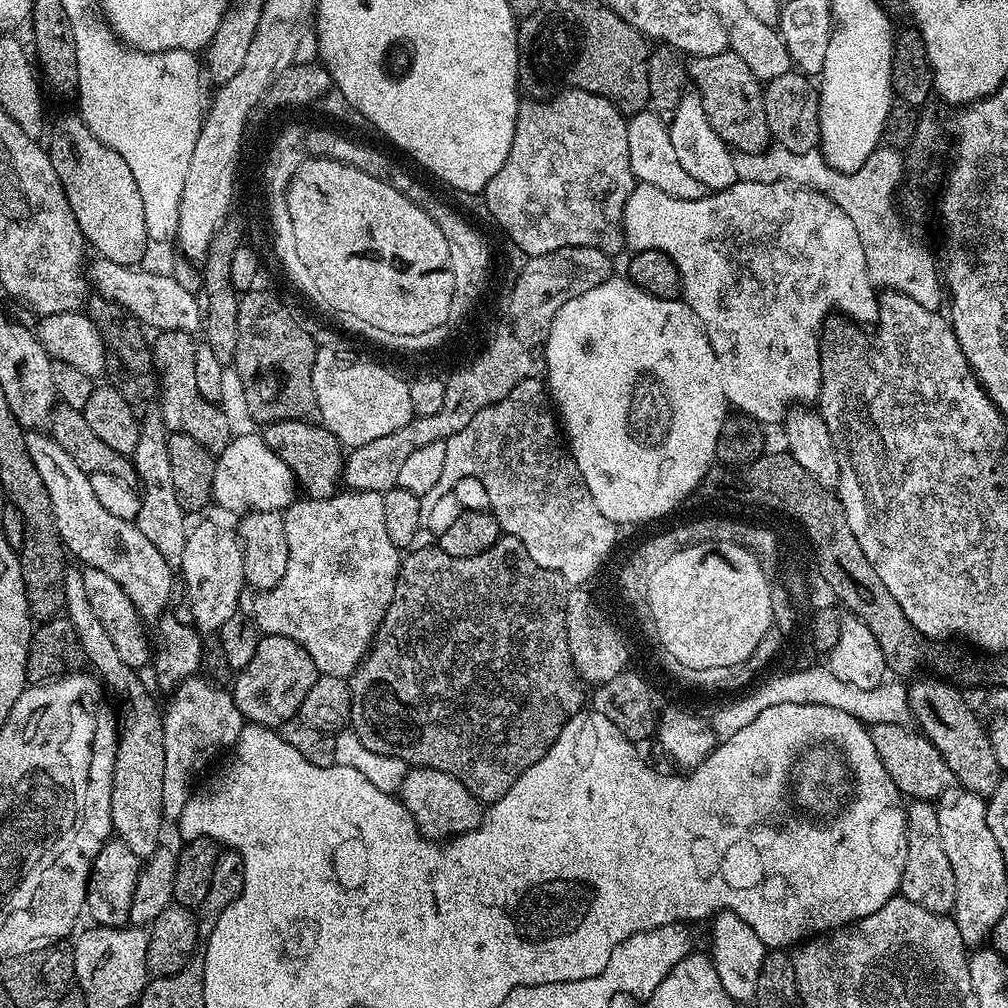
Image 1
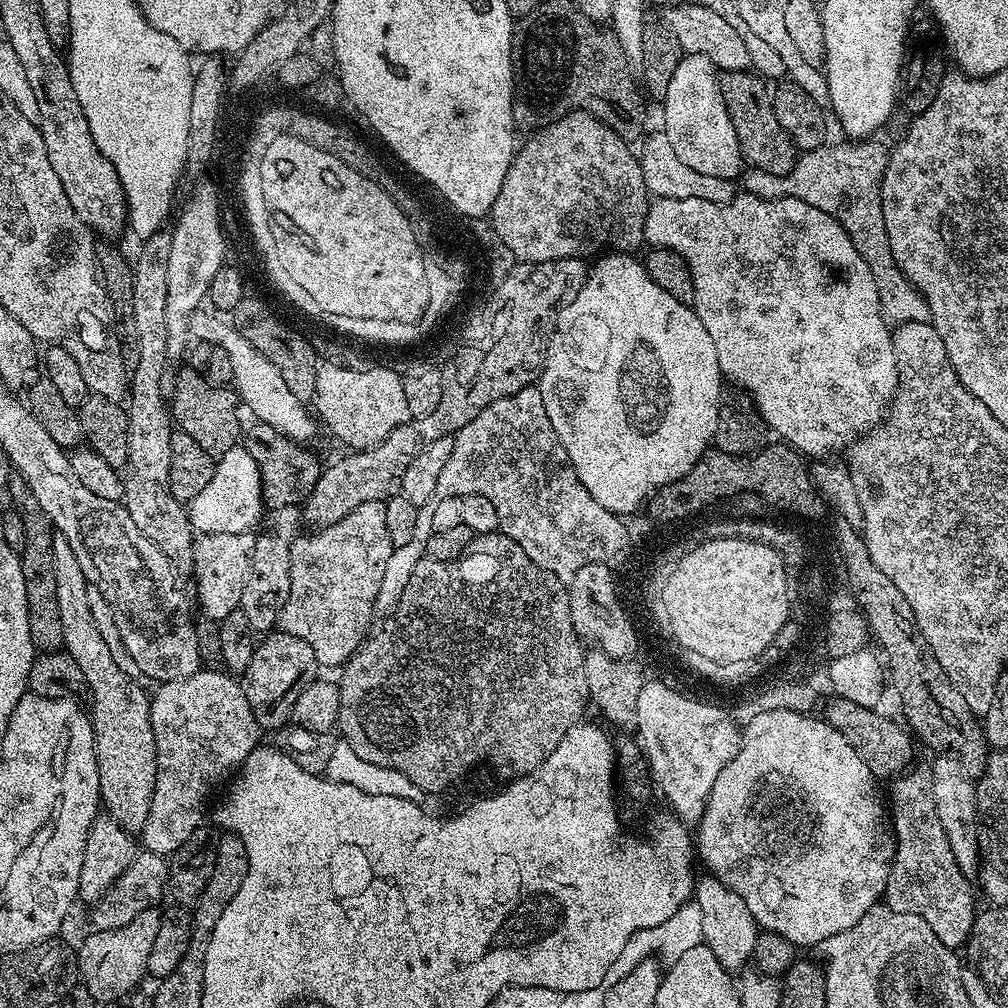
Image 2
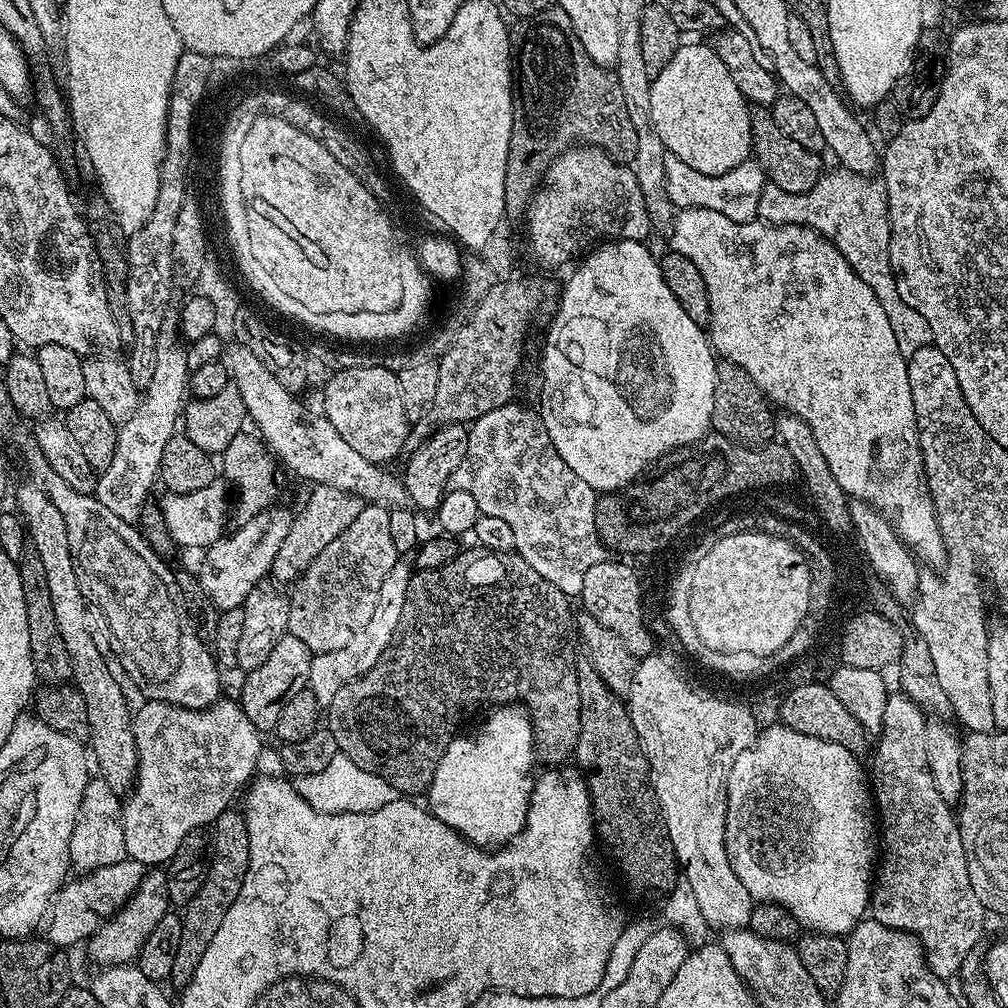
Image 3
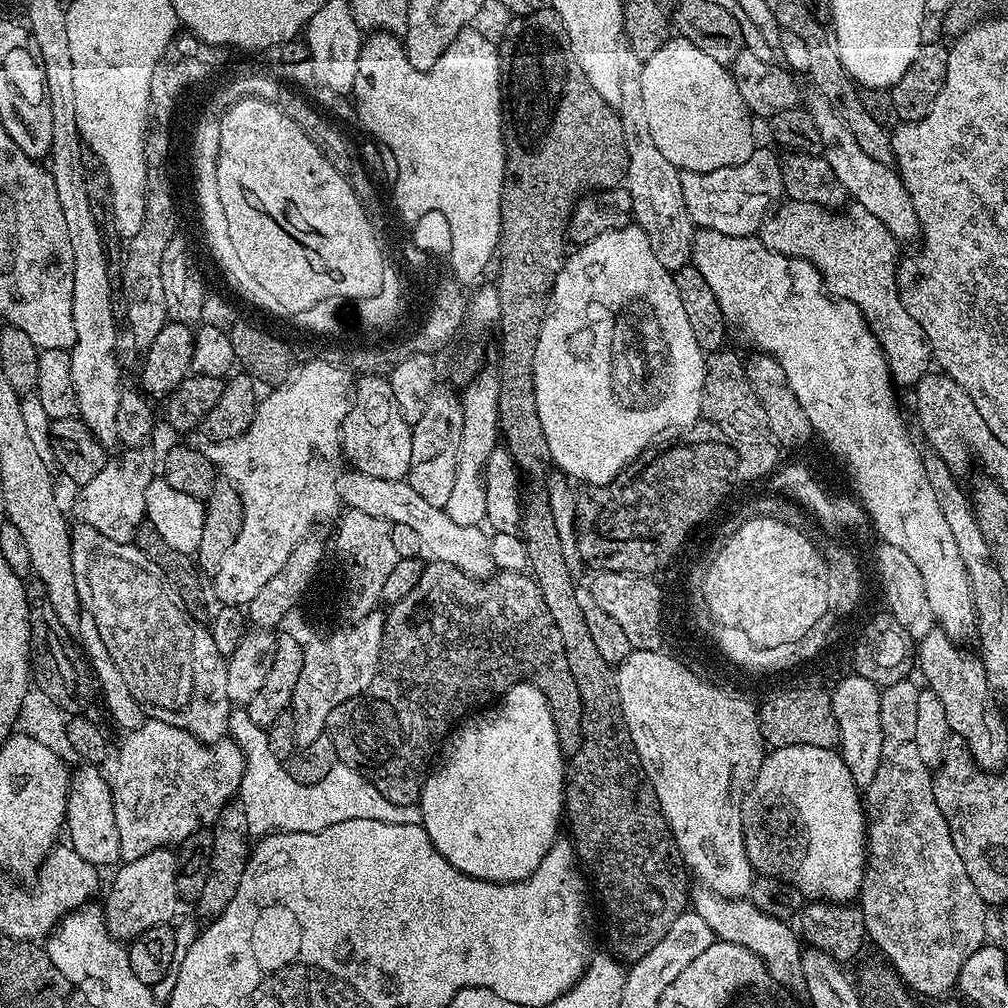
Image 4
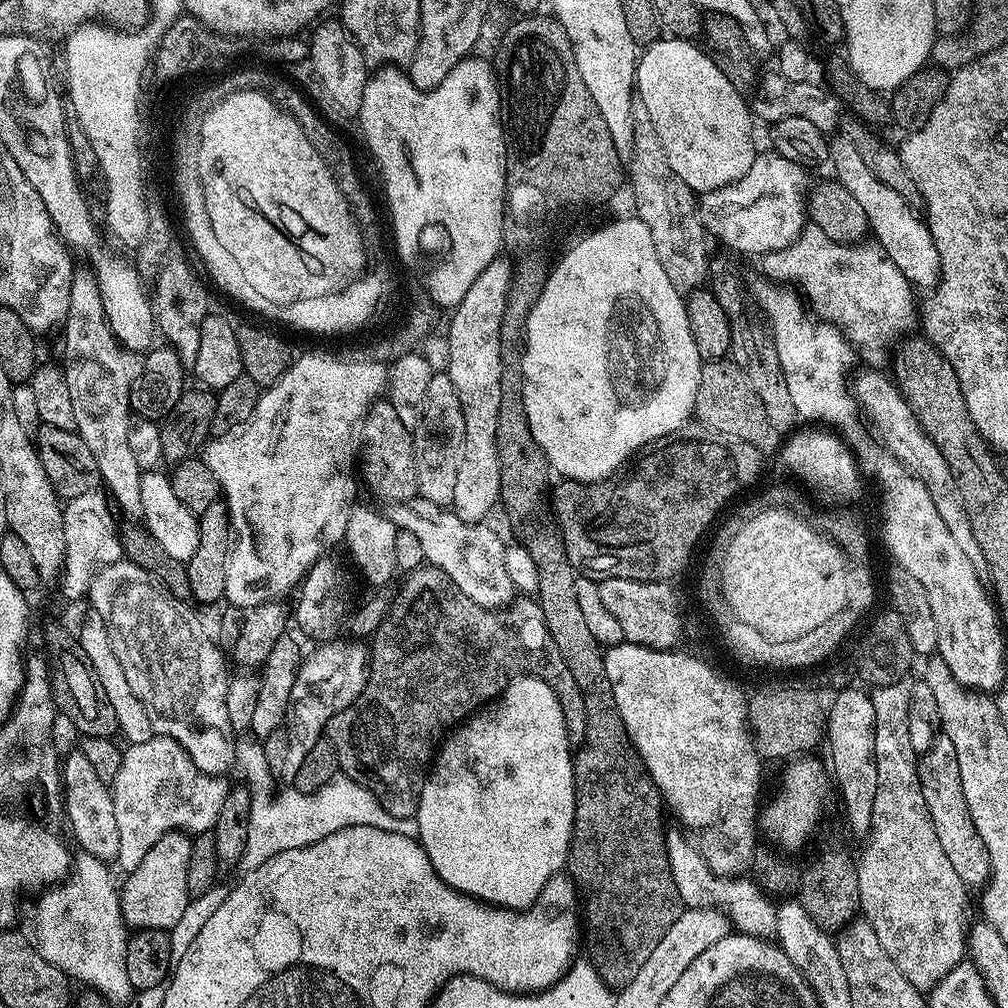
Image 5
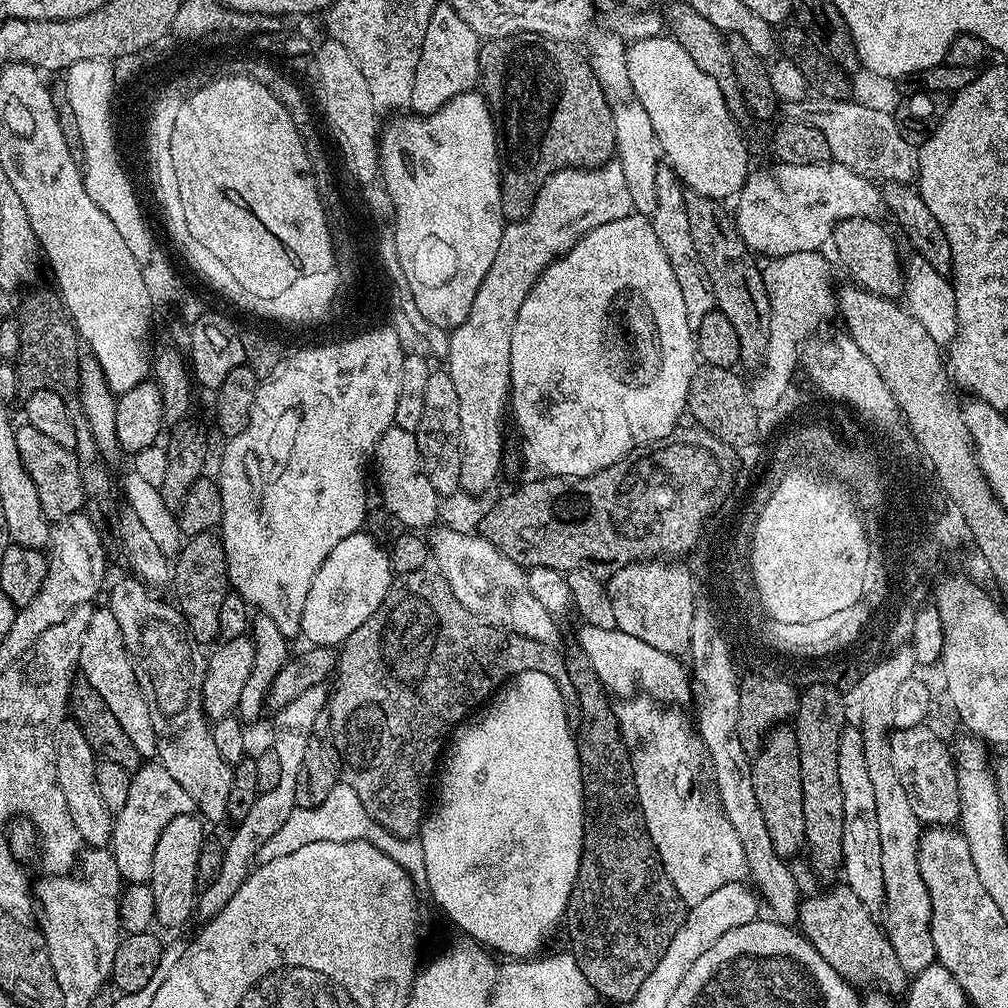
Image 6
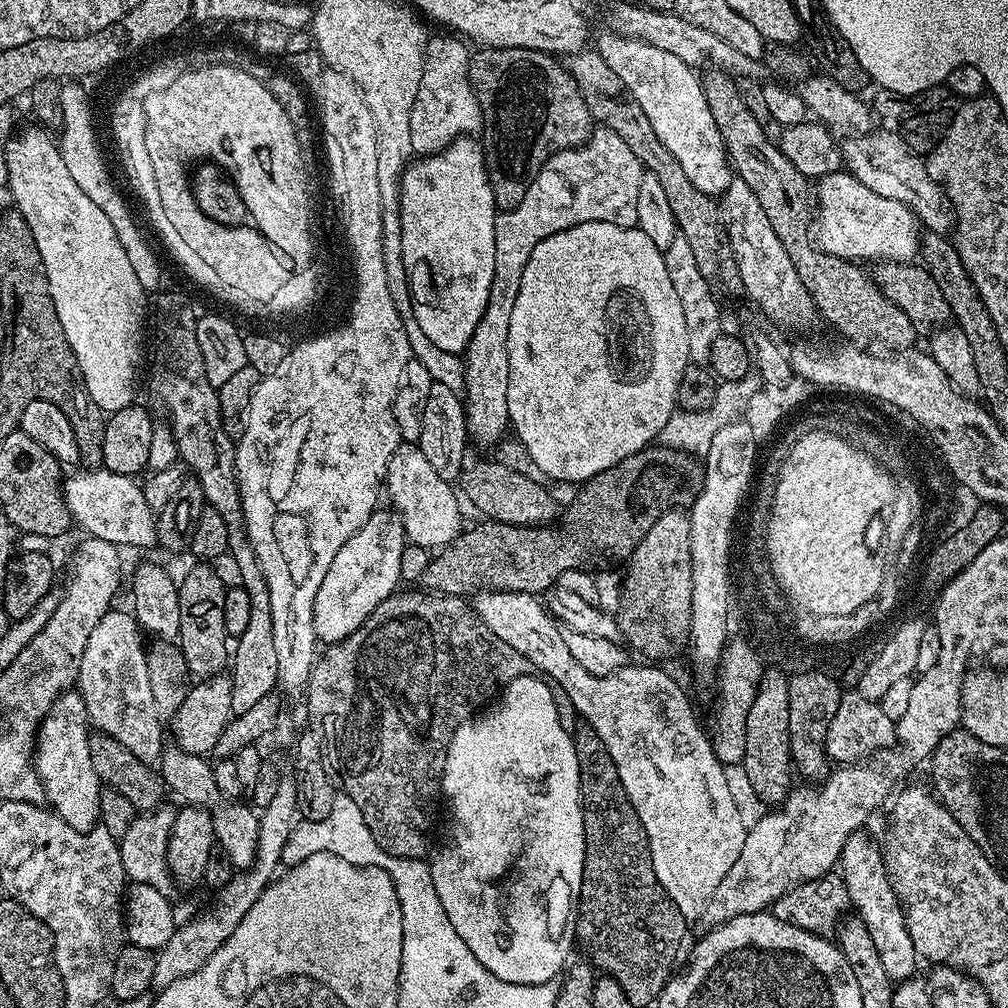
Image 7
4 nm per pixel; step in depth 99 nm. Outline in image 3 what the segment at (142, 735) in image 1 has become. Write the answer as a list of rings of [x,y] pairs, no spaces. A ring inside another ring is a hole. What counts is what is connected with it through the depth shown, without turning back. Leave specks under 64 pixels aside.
[[[27,483],[20,484],[17,488],[15,485],[14,504],[16,500],[15,507],[23,519],[31,547],[38,554],[38,558],[42,558],[46,582],[50,586],[50,599],[54,601],[54,619],[58,622],[58,634],[62,634],[62,642],[66,642],[66,650],[72,659],[74,687],[86,698],[86,718],[90,722],[88,740],[95,767],[96,764],[100,767],[99,775],[111,788],[131,789],[136,782],[139,766],[135,734],[132,732],[133,709],[129,708],[122,694],[122,686],[118,686],[114,674],[110,674],[106,658],[98,654],[98,645],[94,643],[88,613],[90,604],[78,582],[76,563],[70,554],[70,538],[66,538],[66,521],[63,520],[62,514],[58,514],[58,506],[50,502],[50,498],[41,490],[39,484]]]

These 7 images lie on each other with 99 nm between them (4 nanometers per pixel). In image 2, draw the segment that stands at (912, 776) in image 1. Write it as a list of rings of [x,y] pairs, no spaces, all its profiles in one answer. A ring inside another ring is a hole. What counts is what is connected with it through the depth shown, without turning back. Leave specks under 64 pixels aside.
[[[833,695],[828,702],[829,704],[822,712],[822,719],[830,726],[834,726],[834,730],[838,730],[838,734],[842,734],[842,738],[846,738],[850,746],[854,746],[858,758],[866,762],[866,766],[875,776],[895,778],[913,763],[912,744],[914,745],[914,740],[903,723],[895,724],[890,717],[879,716],[876,708],[857,706],[855,702],[846,702],[846,698],[838,695]]]

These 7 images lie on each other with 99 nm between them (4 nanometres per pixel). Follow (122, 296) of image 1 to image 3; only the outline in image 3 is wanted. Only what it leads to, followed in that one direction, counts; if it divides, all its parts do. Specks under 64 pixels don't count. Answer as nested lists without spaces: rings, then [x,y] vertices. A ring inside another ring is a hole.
[[[236,346],[233,349],[233,352],[228,357],[226,356],[227,363],[230,365],[231,383],[235,384],[238,392],[242,394],[242,400],[248,411],[247,419],[251,423],[252,420],[256,423],[257,429],[255,428],[255,431],[259,433],[264,443],[274,453],[275,459],[283,467],[285,464],[294,475],[301,476],[304,480],[312,480],[313,485],[329,484],[338,490],[359,496],[361,500],[368,504],[380,504],[383,508],[389,510],[409,507],[408,491],[399,475],[394,476],[390,472],[384,472],[388,470],[385,470],[379,464],[362,458],[362,454],[358,454],[358,450],[353,450],[342,438],[342,434],[338,434],[338,430],[334,430],[334,426],[330,426],[327,416],[317,414],[313,420],[307,420],[304,417],[303,406],[296,401],[299,399],[293,392],[286,390],[286,386],[282,386],[282,382],[278,382],[278,378],[274,378],[274,374],[270,374],[270,370],[258,358],[258,354],[254,354],[251,348],[243,346]]]

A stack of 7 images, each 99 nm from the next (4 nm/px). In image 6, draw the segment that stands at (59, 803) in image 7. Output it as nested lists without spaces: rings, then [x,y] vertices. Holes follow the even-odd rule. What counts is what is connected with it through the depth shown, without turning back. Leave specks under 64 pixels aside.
[[[71,718],[65,719],[56,734],[56,765],[62,794],[66,794],[66,806],[70,806],[70,818],[74,818],[74,826],[78,826],[78,834],[82,834],[85,845],[88,848],[108,848],[112,842],[114,816],[106,810],[106,806],[102,806],[102,798],[98,798],[97,759],[90,742],[86,742],[86,734],[82,734],[76,721]]]

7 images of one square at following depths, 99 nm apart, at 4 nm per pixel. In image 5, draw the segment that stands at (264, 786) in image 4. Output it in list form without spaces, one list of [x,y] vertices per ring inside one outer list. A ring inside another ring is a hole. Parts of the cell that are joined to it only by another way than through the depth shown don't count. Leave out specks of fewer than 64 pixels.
[[[259,743],[236,745],[236,759],[242,762],[248,771],[247,783],[252,790],[252,813],[250,814],[250,826],[246,834],[246,850],[242,850],[238,861],[238,867],[244,874],[258,870],[262,862],[274,858],[274,854],[282,854],[286,850],[294,850],[302,846],[310,846],[330,834],[334,834],[343,828],[350,826],[374,826],[394,834],[418,837],[418,822],[411,816],[398,818],[390,814],[380,805],[379,798],[366,786],[354,782],[349,776],[338,774],[326,786],[322,786],[317,792],[289,792],[280,793],[274,800],[268,800],[264,793],[264,776],[266,777],[266,758],[263,747]]]

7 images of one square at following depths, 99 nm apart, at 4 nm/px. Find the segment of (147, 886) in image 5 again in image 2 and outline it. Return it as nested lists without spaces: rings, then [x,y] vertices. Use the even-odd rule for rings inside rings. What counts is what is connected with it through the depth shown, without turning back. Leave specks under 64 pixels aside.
[[[161,909],[142,910],[134,922],[118,926],[118,930],[89,931],[89,936],[78,948],[78,976],[82,986],[90,990],[97,1005],[112,1004],[115,1000],[131,997],[137,991],[140,979],[145,979],[150,946],[154,946],[154,934],[158,934]]]

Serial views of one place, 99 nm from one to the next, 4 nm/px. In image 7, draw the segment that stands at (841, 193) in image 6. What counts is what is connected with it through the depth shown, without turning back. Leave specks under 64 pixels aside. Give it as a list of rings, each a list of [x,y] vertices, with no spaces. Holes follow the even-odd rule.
[[[847,170],[831,172],[828,176],[819,177],[814,188],[814,200],[820,203],[820,240],[818,246],[826,254],[837,256],[853,262],[891,262],[906,264],[917,259],[920,251],[922,225],[909,208],[902,202],[894,202],[894,198],[882,198],[882,194],[874,194],[867,186],[862,186],[858,178]]]

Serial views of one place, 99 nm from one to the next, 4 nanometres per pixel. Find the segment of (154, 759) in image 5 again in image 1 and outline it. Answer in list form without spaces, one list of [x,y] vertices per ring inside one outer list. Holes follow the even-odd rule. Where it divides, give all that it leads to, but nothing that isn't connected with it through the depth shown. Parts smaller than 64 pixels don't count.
[[[200,676],[189,677],[184,680],[172,693],[171,700],[163,711],[163,746],[165,747],[165,769],[163,771],[162,804],[165,819],[178,820],[186,802],[192,796],[198,774],[226,748],[231,749],[245,726],[244,716],[238,710],[231,693],[227,689],[220,689],[219,685]]]

